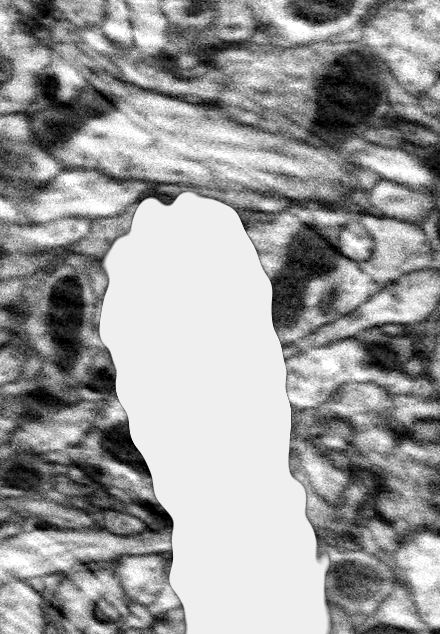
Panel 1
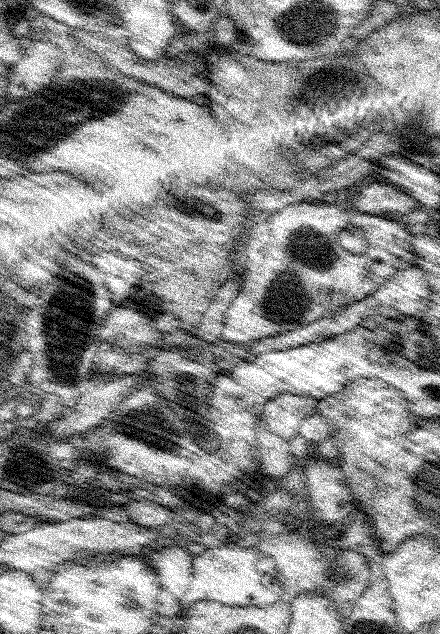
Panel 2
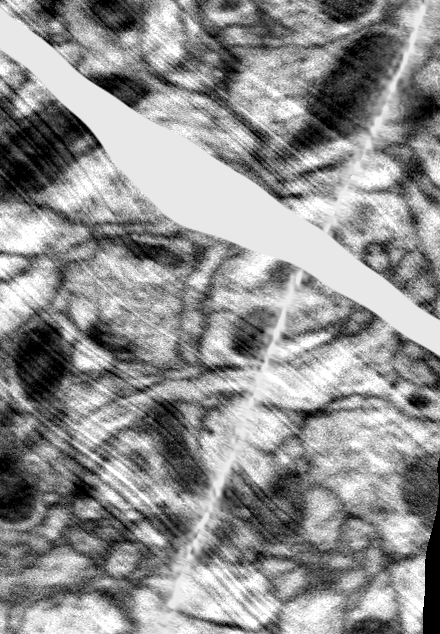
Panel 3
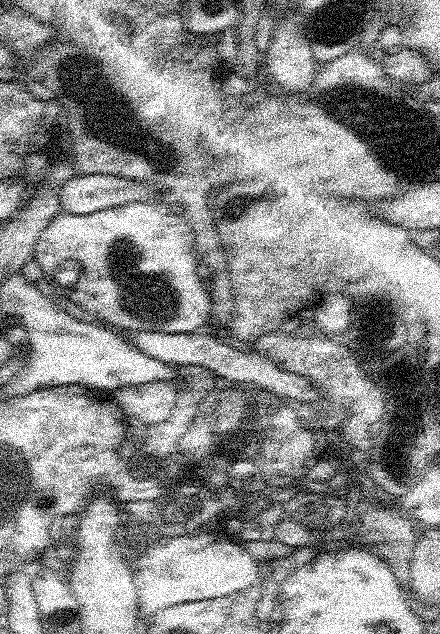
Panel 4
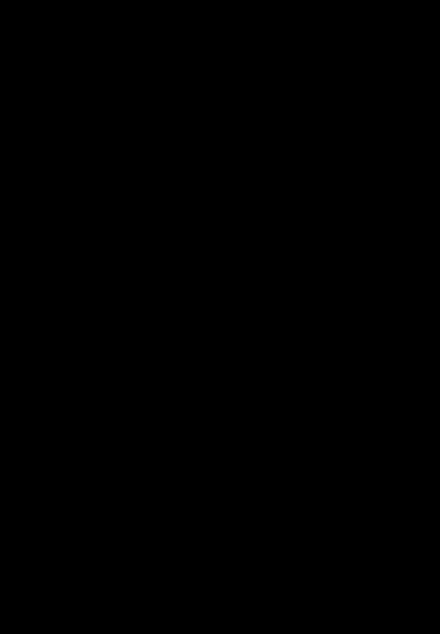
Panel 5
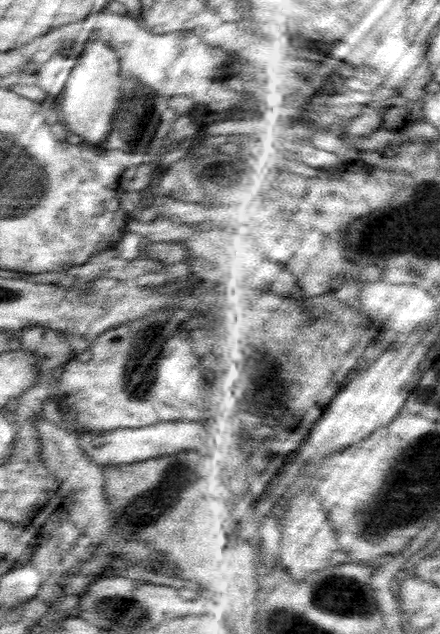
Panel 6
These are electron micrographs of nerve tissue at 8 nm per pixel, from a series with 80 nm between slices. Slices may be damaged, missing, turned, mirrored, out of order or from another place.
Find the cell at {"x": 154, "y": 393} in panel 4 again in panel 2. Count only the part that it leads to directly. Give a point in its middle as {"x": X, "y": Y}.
{"x": 285, "y": 414}

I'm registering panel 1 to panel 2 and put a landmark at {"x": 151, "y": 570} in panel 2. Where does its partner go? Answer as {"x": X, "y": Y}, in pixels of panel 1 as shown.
{"x": 123, "y": 578}

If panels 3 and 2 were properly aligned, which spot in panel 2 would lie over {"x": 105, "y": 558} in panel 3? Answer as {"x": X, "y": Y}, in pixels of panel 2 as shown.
{"x": 135, "y": 523}

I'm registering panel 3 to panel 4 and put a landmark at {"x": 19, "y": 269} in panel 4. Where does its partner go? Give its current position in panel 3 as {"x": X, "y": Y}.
{"x": 424, "y": 254}

